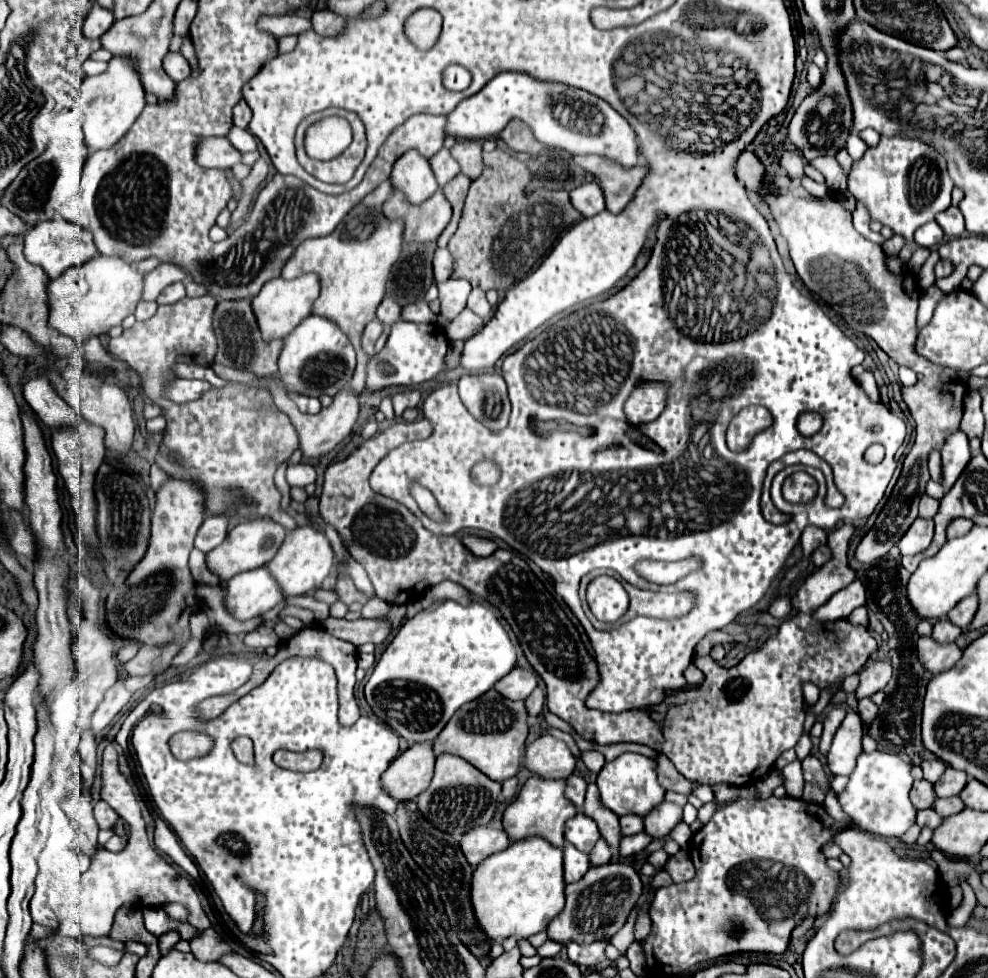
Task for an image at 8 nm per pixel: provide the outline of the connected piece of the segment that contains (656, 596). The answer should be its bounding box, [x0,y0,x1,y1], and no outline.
[618,585,696,625]

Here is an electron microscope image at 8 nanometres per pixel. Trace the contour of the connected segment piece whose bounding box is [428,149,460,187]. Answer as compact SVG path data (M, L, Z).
M440 149L428 161L430 161L430 167L432 167L432 171L434 171L436 181L438 181L440 187L444 187L450 179L454 179L460 173L460 165L450 157L448 149Z

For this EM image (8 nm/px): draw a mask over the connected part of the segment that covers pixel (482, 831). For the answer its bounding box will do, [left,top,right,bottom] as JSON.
[460,825,510,855]

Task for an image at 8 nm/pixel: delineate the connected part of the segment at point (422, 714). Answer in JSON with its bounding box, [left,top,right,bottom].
[364,601,514,743]

